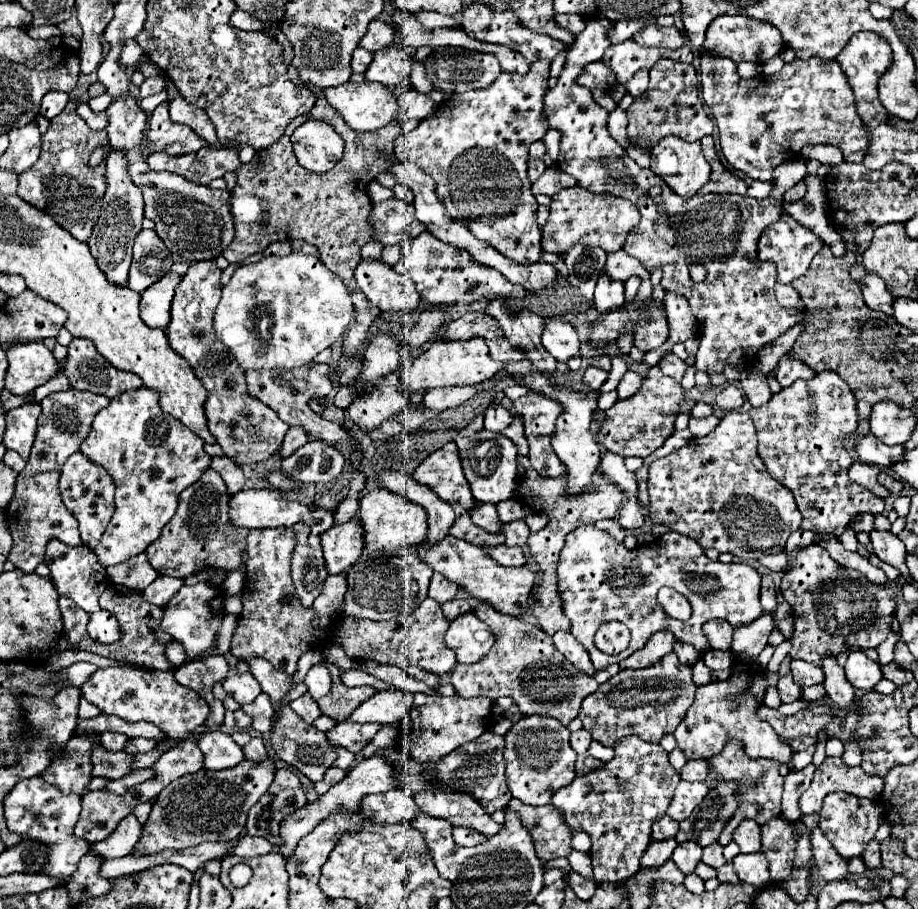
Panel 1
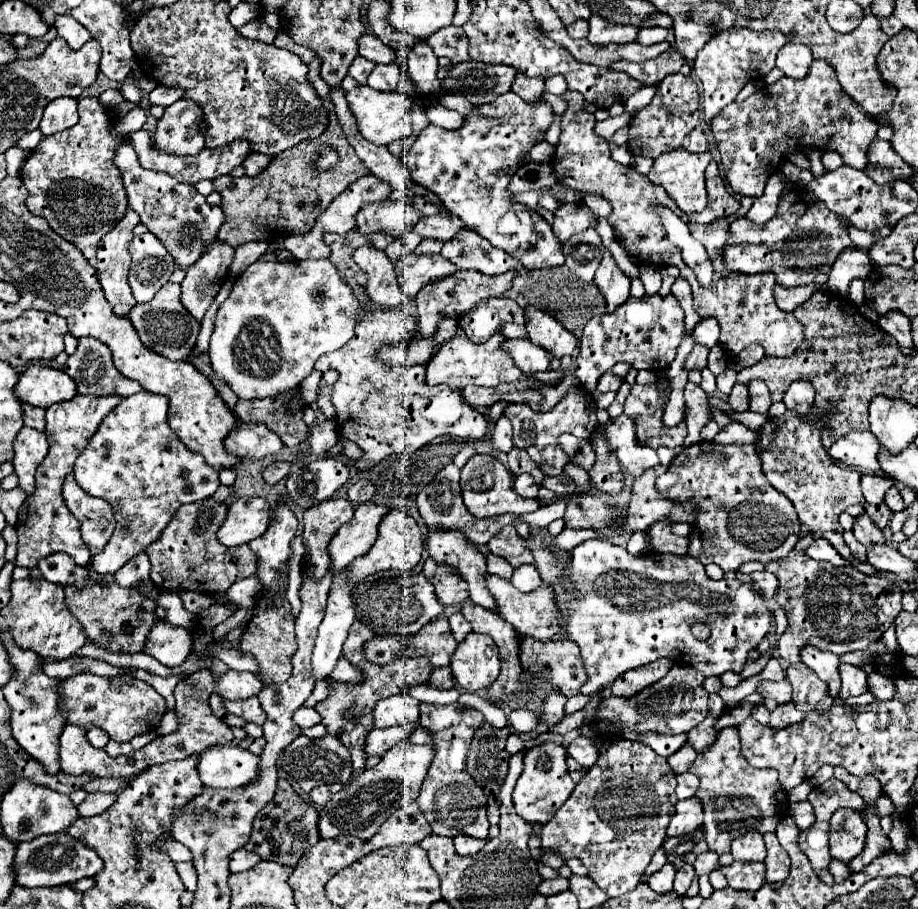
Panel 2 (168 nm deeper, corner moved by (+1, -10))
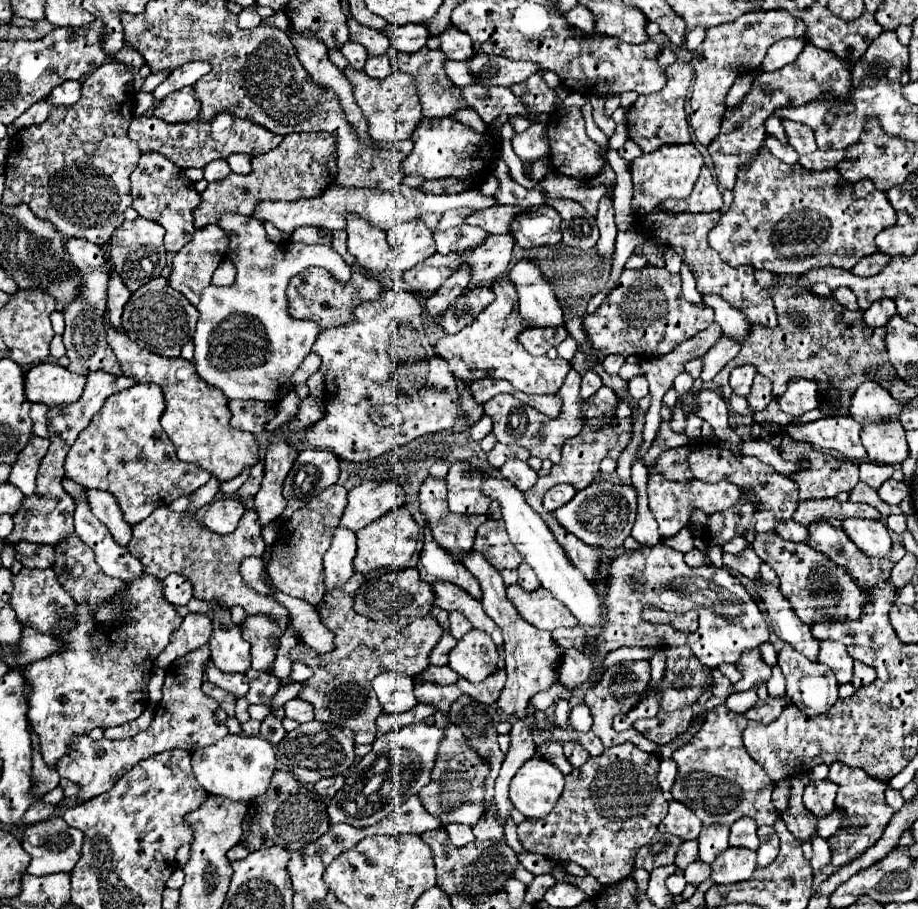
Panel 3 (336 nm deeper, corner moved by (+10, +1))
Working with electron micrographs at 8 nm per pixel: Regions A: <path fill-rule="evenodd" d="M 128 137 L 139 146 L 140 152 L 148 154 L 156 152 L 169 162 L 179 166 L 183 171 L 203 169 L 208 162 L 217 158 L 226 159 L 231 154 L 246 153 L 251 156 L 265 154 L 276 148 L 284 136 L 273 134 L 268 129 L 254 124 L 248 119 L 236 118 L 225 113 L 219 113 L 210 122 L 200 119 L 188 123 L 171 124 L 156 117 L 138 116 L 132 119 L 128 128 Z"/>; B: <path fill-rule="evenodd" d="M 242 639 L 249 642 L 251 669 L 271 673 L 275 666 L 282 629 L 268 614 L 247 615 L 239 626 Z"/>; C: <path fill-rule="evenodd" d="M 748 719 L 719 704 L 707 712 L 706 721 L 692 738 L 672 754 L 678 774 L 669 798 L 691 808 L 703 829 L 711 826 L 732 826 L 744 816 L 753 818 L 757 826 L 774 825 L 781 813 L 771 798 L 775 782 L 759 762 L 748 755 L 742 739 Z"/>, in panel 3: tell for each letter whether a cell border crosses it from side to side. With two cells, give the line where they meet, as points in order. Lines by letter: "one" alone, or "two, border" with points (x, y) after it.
A: one
B: one
C: one

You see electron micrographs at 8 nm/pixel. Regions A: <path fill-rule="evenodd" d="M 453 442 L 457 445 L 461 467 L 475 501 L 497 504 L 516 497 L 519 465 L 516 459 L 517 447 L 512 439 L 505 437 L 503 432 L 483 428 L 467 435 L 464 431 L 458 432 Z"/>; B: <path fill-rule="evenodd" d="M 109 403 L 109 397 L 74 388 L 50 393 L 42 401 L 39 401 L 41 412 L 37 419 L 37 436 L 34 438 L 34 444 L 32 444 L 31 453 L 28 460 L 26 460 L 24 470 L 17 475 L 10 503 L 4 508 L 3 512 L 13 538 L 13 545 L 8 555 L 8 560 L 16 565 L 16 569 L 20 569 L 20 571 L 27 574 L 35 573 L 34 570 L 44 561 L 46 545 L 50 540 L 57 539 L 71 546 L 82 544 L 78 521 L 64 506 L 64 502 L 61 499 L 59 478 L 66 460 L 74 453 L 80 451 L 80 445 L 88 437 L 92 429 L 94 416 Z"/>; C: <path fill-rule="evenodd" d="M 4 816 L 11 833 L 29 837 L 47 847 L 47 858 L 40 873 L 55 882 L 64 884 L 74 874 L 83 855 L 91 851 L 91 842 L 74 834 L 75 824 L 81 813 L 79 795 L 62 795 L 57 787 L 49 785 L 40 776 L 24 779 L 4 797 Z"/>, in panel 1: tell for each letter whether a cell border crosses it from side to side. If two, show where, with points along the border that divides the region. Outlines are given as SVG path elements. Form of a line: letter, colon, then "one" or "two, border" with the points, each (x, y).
A: one
B: one
C: one

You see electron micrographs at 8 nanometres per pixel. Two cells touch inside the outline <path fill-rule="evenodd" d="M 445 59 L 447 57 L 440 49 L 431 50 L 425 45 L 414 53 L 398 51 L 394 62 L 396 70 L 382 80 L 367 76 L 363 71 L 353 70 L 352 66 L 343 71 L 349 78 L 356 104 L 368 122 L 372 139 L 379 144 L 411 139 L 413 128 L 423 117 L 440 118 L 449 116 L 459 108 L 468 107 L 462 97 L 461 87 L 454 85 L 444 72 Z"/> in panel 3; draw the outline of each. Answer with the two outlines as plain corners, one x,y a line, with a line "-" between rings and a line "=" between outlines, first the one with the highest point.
426,45
414,53
398,51
394,68
400,73
410,74
414,77
414,83
421,104
422,116
425,118
440,118
449,116
459,110
467,108
466,100
462,97
461,87
450,81
443,69
443,62
447,59
440,49
430,49
=
352,66
343,72
349,78
354,99
368,122
372,139
379,144
411,139
413,128
423,118
413,76
393,70
390,76
380,80
367,76
363,71
353,70

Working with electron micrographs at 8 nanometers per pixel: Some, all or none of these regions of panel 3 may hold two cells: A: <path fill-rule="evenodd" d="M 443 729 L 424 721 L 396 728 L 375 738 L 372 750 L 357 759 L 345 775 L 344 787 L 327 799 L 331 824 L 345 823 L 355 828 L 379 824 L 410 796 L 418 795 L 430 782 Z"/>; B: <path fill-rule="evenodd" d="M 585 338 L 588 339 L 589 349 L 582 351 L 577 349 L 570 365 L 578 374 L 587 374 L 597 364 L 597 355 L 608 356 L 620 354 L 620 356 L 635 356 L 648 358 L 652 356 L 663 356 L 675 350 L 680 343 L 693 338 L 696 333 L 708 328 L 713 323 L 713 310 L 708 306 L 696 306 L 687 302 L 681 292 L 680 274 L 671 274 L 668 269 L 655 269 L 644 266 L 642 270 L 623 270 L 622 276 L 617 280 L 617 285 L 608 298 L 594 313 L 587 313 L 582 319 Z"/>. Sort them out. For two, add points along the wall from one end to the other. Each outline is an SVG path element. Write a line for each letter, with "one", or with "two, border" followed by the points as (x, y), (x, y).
A: one
B: one

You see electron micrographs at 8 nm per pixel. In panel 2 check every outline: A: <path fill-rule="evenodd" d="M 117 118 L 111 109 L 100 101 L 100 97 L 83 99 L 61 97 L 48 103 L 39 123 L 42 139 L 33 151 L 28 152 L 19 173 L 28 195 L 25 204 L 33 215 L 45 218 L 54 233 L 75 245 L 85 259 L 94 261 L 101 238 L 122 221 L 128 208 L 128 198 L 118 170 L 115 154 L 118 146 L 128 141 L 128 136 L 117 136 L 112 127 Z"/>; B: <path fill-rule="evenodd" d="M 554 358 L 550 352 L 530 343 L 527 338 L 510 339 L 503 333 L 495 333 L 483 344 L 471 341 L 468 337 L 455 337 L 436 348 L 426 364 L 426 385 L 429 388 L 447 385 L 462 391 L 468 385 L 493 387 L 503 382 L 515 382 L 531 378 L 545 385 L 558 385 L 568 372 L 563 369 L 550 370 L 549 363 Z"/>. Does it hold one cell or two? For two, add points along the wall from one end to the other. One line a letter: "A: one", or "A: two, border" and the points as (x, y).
A: two, border (78, 101), (77, 122), (69, 128), (42, 136)
B: two, border (506, 338), (501, 343), (501, 346), (508, 352), (513, 362), (525, 373), (548, 370)

